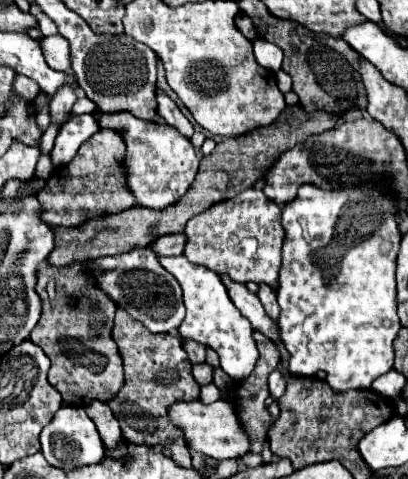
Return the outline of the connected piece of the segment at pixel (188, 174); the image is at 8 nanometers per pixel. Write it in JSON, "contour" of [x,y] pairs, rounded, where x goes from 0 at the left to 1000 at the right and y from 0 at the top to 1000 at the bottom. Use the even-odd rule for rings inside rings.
{"contour":[[[319,232],[255,236],[245,244],[245,265],[284,273],[309,303],[299,336],[304,378],[343,432],[402,436],[407,428],[431,424],[461,399],[461,390],[480,370],[490,324],[471,303],[471,294],[456,290],[451,282],[436,282],[426,265],[407,261],[397,248],[358,257],[353,248],[319,240]]]}

